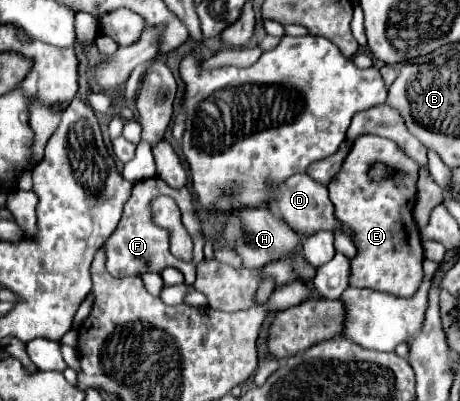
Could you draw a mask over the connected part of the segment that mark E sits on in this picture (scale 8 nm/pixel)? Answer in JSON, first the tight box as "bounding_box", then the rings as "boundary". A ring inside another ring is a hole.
{"bounding_box":[329,136,423,298],"boundary":[[[359,136],[353,142],[351,152],[347,154],[347,158],[343,160],[341,170],[333,176],[333,180],[329,182],[329,198],[335,206],[335,218],[351,230],[351,240],[357,248],[357,254],[349,260],[351,268],[349,268],[349,286],[355,288],[371,288],[375,292],[385,292],[391,296],[399,296],[399,298],[411,298],[421,282],[423,282],[423,270],[421,270],[421,262],[423,262],[423,246],[421,246],[421,236],[419,236],[419,228],[415,226],[413,220],[413,206],[415,206],[415,194],[417,194],[417,178],[419,178],[419,166],[407,158],[399,146],[387,138],[381,136]],[[375,164],[383,164],[391,170],[391,174],[383,180],[373,180],[369,176],[369,170]]]}

